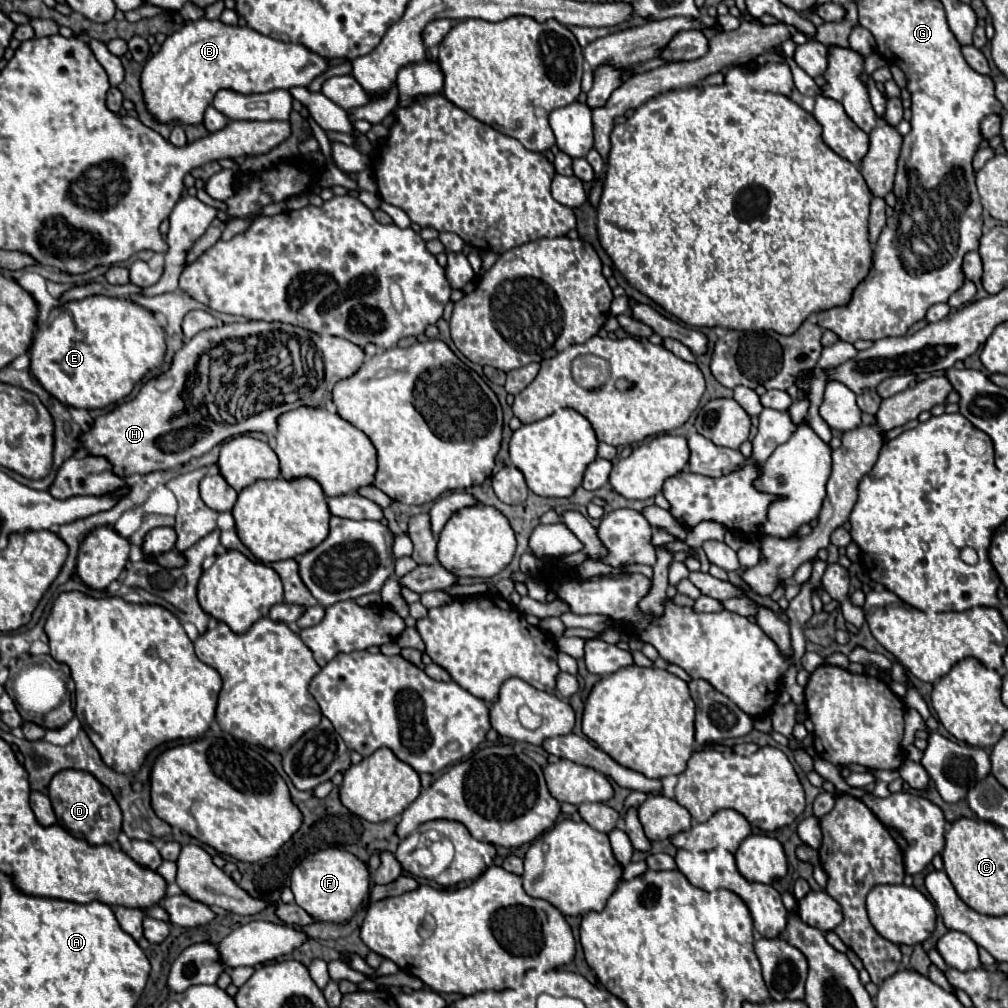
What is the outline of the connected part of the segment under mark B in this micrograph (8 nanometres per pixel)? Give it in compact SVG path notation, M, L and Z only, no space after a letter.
M198 19L192 23L182 25L178 31L174 31L164 43L162 49L150 57L144 65L140 87L144 95L144 103L148 113L158 123L180 123L180 125L200 125L206 107L212 103L214 95L222 89L230 89L242 95L250 93L268 93L274 89L290 89L296 85L306 87L314 77L318 77L326 69L326 59L320 55L308 51L304 45L284 43L272 37L266 37L250 27L232 27L222 21L210 21L210 19Z

